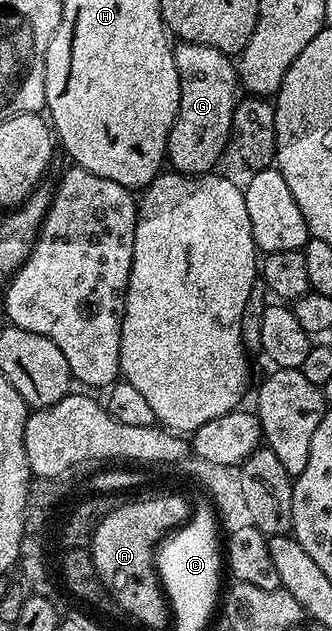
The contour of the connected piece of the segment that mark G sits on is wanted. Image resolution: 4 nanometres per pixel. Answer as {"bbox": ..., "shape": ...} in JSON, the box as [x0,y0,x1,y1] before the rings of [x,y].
{"bbox":[165,41,239,177],"shape":[[[190,41],[178,44],[173,58],[179,71],[179,111],[165,148],[167,161],[176,172],[184,173],[186,177],[209,175],[216,170],[213,168],[224,155],[225,148],[228,150],[231,145],[233,112],[239,100],[237,71],[226,54]]]}

